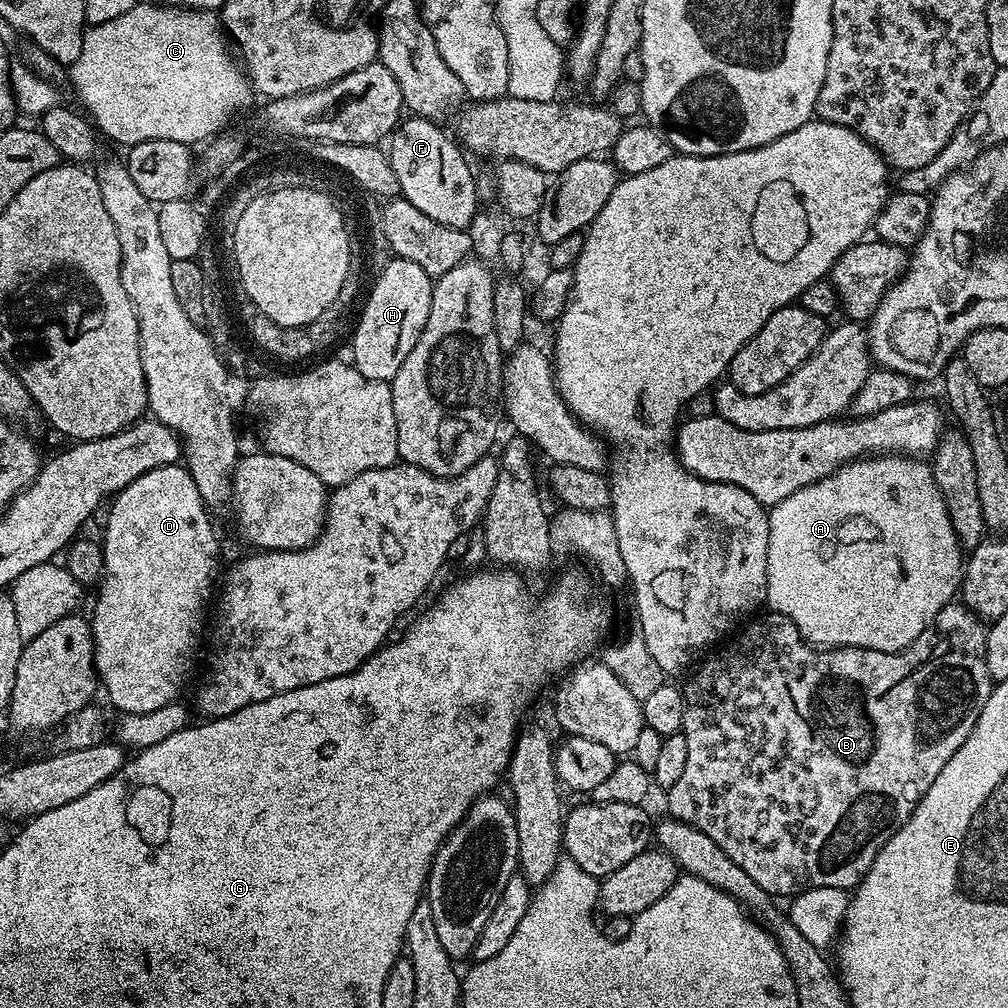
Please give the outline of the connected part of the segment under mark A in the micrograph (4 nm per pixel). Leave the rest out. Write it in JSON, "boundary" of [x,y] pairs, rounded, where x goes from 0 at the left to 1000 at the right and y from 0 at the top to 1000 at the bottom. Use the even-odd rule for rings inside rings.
{"boundary":[[[869,450],[864,454],[845,456],[842,460],[835,461],[827,470],[802,482],[796,482],[796,486],[784,490],[784,494],[765,501],[762,508],[762,525],[764,526],[762,571],[770,571],[770,579],[774,579],[774,595],[778,595],[778,575],[786,575],[786,567],[790,567],[790,579],[794,579],[794,575],[802,571],[802,583],[806,583],[806,567],[810,567],[810,571],[817,571],[817,575],[821,575],[821,571],[841,571],[841,575],[845,575],[845,595],[849,595],[849,583],[853,583],[853,609],[861,609],[863,633],[865,633],[863,641],[867,641],[867,645],[894,647],[896,643],[903,641],[903,637],[907,637],[911,629],[919,625],[927,609],[931,609],[935,601],[945,598],[952,582],[954,574],[952,536],[948,533],[948,527],[942,518],[938,498],[927,478],[924,463],[913,454],[902,454],[896,450]]]}

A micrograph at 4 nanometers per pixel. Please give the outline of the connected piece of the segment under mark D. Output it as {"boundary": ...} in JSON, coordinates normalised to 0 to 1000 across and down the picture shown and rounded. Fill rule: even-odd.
{"boundary":[[[178,459],[166,460],[160,464],[149,466],[129,482],[125,482],[121,487],[110,493],[111,505],[107,508],[107,517],[103,520],[103,532],[101,531],[101,543],[103,545],[103,572],[98,576],[97,584],[99,588],[95,591],[95,600],[91,603],[89,618],[91,620],[91,636],[95,642],[93,657],[95,658],[95,670],[101,680],[101,687],[107,689],[107,694],[116,702],[116,707],[122,708],[149,708],[153,704],[161,704],[161,700],[172,697],[175,690],[183,683],[183,678],[187,675],[187,670],[190,667],[190,650],[194,647],[194,638],[198,635],[198,630],[203,630],[202,610],[207,610],[208,596],[212,591],[210,578],[215,578],[214,563],[218,560],[218,540],[214,537],[214,528],[210,525],[208,505],[202,499],[200,490],[196,490],[196,482],[192,482],[192,474],[188,471],[186,463]]]}

